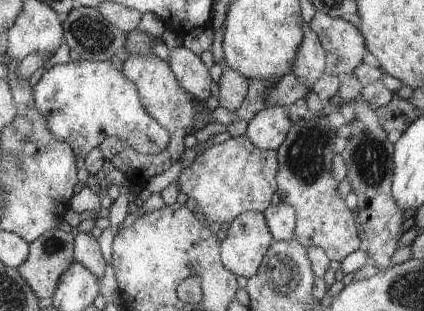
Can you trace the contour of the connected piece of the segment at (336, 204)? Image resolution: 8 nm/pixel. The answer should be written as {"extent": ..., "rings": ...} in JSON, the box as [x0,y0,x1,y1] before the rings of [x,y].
{"extent":[277,111,364,263],"rings":[[[321,111],[312,112],[306,118],[293,122],[287,140],[277,150],[277,194],[281,202],[296,212],[295,240],[302,246],[321,248],[329,261],[341,263],[351,253],[363,249],[364,244],[357,232],[353,210],[347,207],[345,198],[337,194],[339,180],[335,180],[331,174],[337,136],[337,128],[329,125],[327,116]]]}

